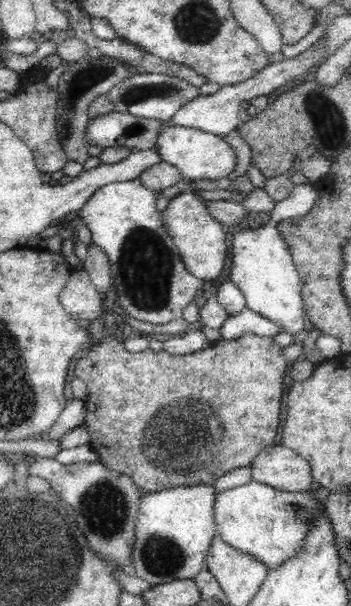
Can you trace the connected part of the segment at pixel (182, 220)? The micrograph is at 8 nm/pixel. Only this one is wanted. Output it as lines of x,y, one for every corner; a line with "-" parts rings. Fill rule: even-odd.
192,190
184,191
175,197
161,212
164,228
180,251
182,262
188,272
200,280
214,280
222,274
228,258
226,245
226,228
218,222
208,211
206,201
199,198

